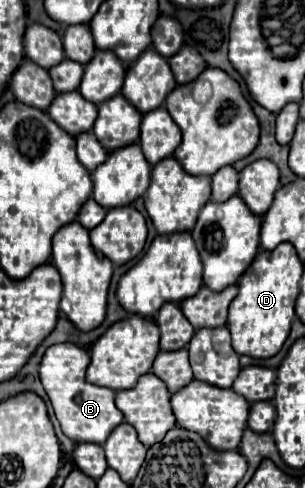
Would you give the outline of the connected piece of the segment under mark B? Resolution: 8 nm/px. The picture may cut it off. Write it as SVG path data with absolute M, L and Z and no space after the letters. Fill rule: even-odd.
M64 342L64 344L54 344L46 350L42 362L40 362L40 380L42 386L52 402L54 414L62 426L62 432L74 440L74 442L94 442L94 444L104 444L110 432L122 424L124 416L114 404L114 392L110 388L94 386L84 380L86 368L90 362L88 350Z

